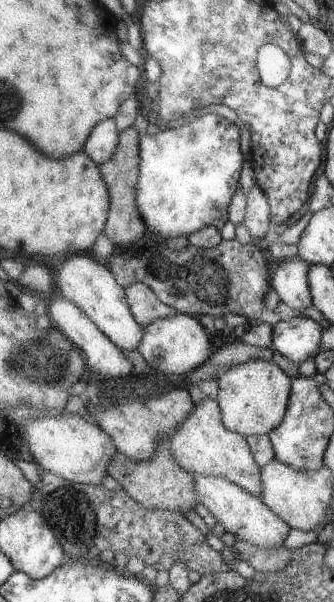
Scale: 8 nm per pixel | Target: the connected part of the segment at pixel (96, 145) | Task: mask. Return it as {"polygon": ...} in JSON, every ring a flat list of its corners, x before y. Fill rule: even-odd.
{"polygon":[[114,119,103,120,91,132,82,152,102,167,105,162,110,160,112,153,116,150,119,134]]}

